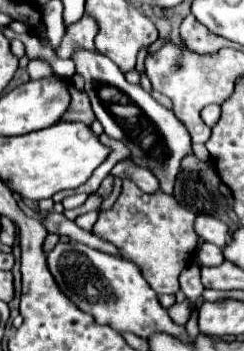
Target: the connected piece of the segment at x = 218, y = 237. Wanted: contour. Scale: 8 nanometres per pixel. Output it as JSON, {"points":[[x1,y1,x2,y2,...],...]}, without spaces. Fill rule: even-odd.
{"points":[[198,216,196,218,196,226,194,226,196,234,202,236,206,242,212,242,220,248,226,246,228,242,228,226,212,216]]}

